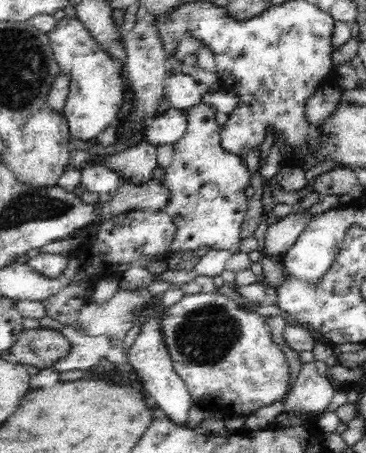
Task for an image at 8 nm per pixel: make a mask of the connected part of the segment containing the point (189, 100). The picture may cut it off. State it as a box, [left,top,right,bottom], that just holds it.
[164,71,209,110]

